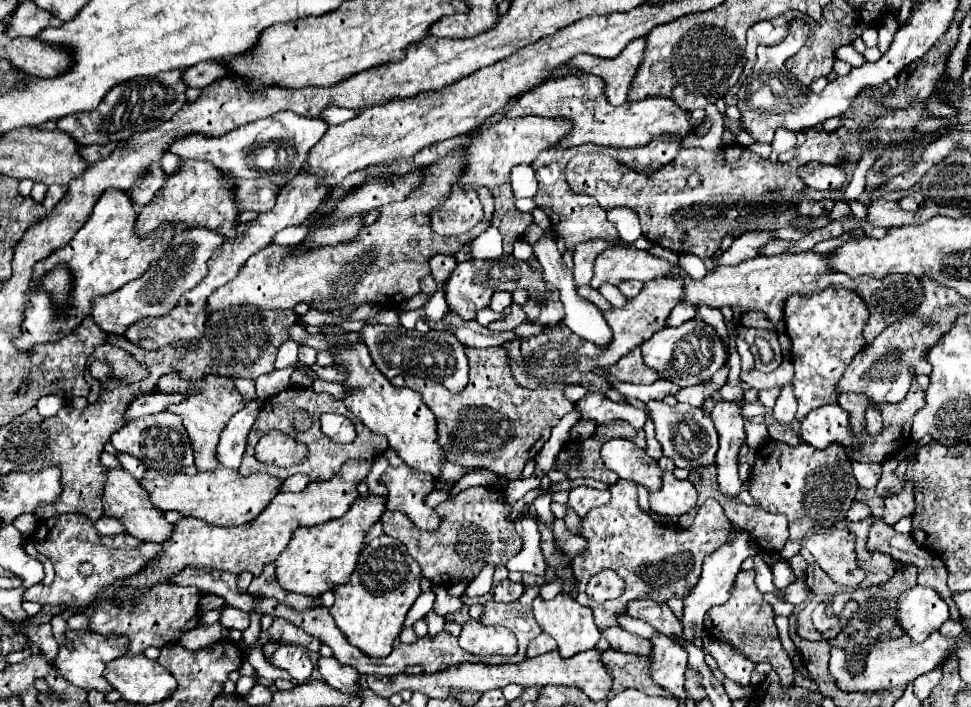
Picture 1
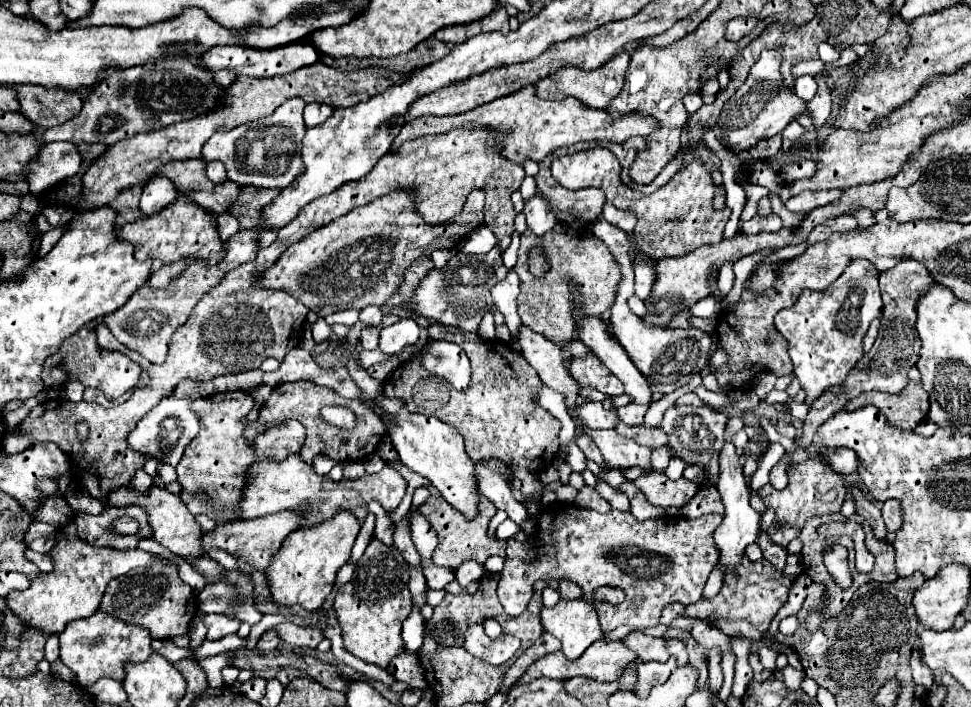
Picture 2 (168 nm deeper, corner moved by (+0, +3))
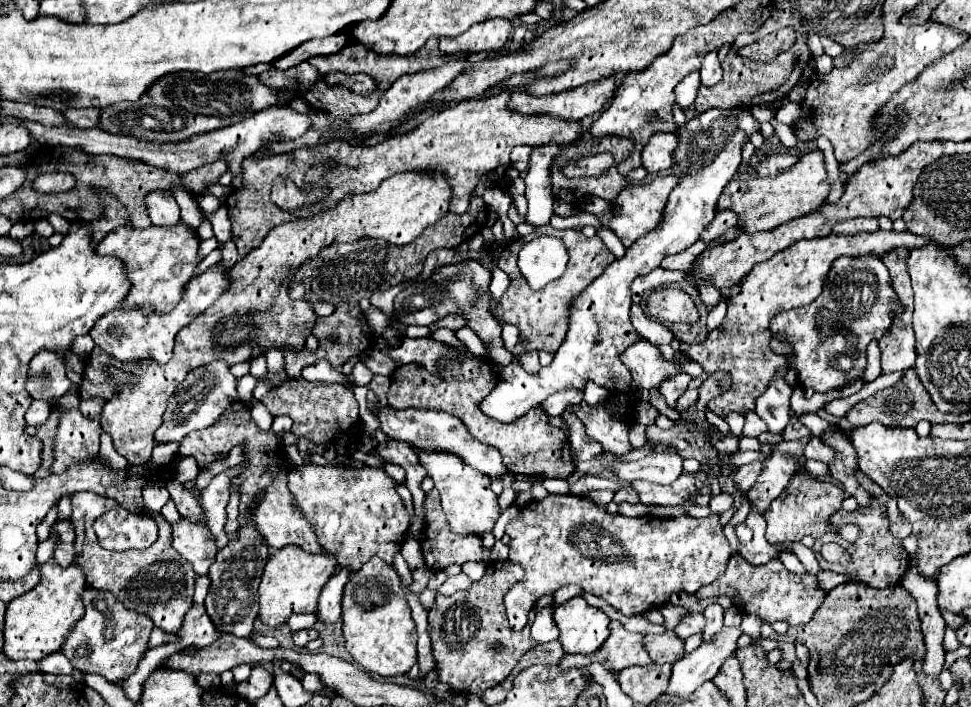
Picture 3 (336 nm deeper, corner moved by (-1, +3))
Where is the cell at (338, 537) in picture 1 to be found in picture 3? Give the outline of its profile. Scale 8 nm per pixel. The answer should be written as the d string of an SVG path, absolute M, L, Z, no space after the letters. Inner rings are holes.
M296 547L280 549L276 555L268 559L268 565L264 567L262 581L258 587L260 621L268 627L278 627L286 623L292 613L316 613L320 591L326 585L326 581L332 577L334 569L336 569L336 559L330 553L312 555Z

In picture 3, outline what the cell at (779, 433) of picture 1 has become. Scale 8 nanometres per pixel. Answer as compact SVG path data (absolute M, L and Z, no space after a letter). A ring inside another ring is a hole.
M792 417L792 421L786 425L786 429L784 429L784 439L804 439L804 437L812 437L812 433L796 419L796 417Z

